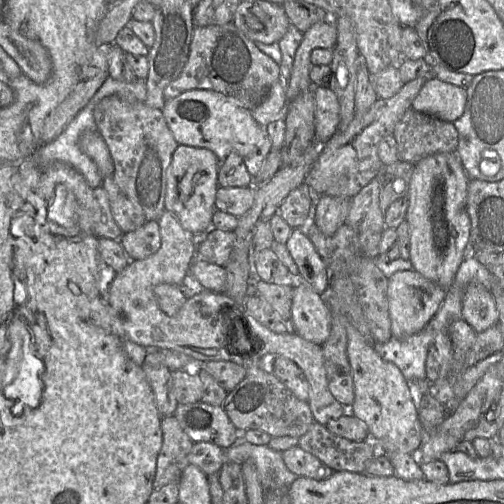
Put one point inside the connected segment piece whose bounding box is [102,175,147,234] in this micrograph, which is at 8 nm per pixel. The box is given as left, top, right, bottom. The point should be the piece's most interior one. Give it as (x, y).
(128, 217)

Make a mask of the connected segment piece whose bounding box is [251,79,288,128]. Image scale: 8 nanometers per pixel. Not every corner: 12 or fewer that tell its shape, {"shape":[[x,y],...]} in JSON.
{"shape":[[287,83],[272,85],[263,102],[251,111],[264,128],[285,120]]}

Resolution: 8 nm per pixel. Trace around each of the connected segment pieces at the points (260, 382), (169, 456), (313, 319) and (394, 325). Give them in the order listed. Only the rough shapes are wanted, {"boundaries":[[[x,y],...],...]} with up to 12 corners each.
{"boundaries":[[[270,367],[250,369],[223,407],[239,431],[300,438],[315,422]],[[175,415],[163,417],[154,490],[179,483],[194,444]],[[296,282],[289,322],[323,346],[331,332],[325,297]],[[415,270],[388,278],[392,336],[421,332],[447,289]]]}

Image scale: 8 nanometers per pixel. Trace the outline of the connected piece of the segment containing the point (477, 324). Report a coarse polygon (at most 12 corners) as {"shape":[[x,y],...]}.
{"shape":[[466,286],[462,319],[477,334],[498,323],[486,287]]}

